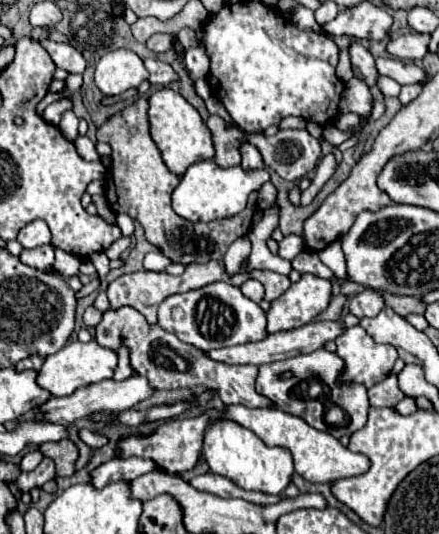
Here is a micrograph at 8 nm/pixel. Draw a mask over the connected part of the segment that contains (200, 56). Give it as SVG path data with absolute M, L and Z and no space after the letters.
M201 43L197 47L191 47L191 49L185 51L185 65L191 71L193 79L201 79L201 77L209 75L211 61L209 61L209 57L207 57L207 53L205 53Z

